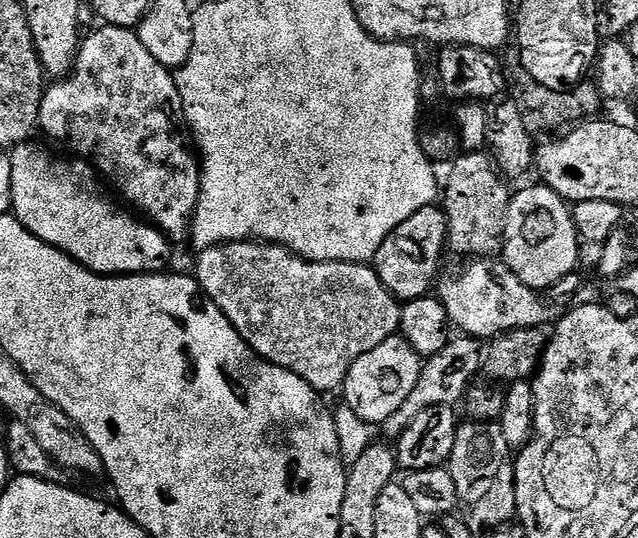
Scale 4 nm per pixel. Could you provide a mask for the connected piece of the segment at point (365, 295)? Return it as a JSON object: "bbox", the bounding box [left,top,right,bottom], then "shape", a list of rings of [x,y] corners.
{"bbox":[192,240,402,394],"shape":[[[237,240],[234,244],[217,244],[211,248],[201,249],[197,255],[198,261],[194,264],[192,275],[197,280],[203,297],[209,303],[215,304],[218,311],[222,313],[222,317],[233,326],[241,340],[254,351],[255,356],[261,356],[267,364],[275,364],[281,368],[287,368],[289,372],[296,374],[308,387],[319,394],[330,392],[333,388],[341,389],[346,383],[346,375],[352,366],[352,362],[356,362],[356,358],[368,354],[368,350],[376,350],[376,346],[380,346],[380,342],[395,336],[401,327],[402,304],[397,297],[393,296],[381,284],[381,280],[369,263],[340,264],[337,260],[329,260],[328,262],[304,260],[279,244],[251,242],[249,240]]]}

